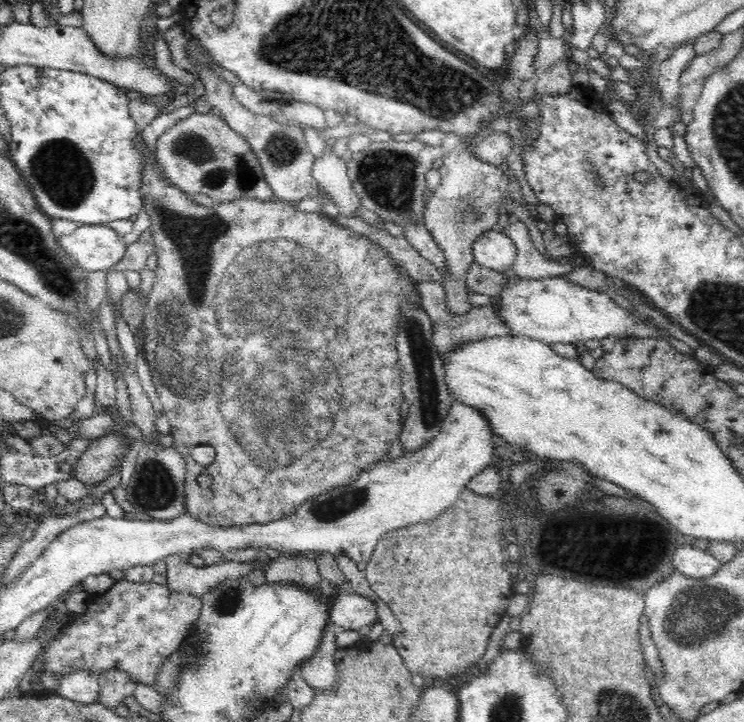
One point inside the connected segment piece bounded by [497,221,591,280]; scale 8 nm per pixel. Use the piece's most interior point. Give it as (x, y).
(528, 263)

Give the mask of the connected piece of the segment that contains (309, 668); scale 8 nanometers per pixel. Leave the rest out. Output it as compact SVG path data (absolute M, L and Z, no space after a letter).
M332 622L326 624L316 654L300 664L300 674L306 679L310 688L320 692L334 692L338 688L338 675L336 675L338 669L334 656L339 648L336 637L343 630Z

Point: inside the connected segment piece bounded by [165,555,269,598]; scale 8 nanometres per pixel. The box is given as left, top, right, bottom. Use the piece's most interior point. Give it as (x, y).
(182, 576)

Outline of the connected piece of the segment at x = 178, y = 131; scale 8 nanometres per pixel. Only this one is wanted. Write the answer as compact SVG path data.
M193 113L166 129L157 138L155 158L162 167L162 177L192 197L206 195L216 204L236 199L274 199L250 145L224 119L212 113Z

